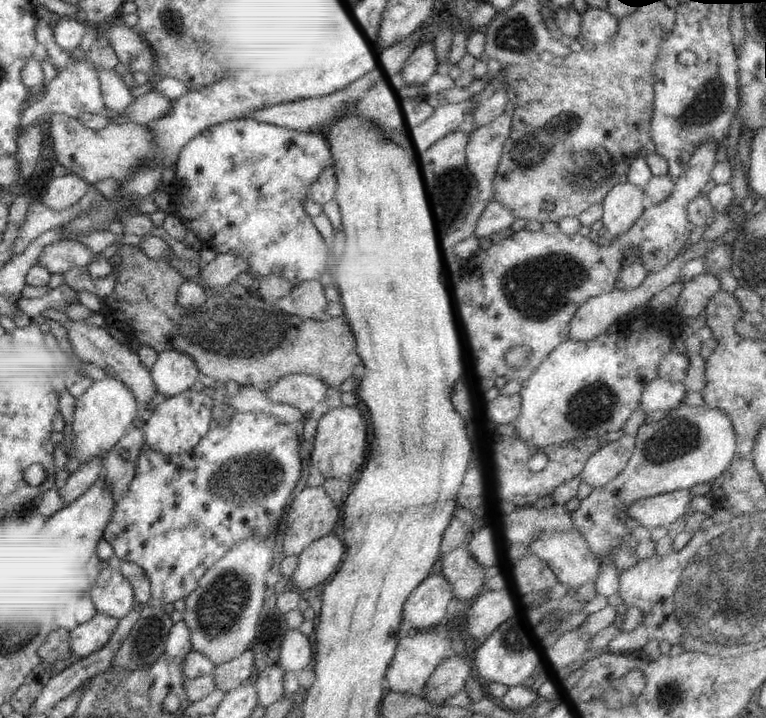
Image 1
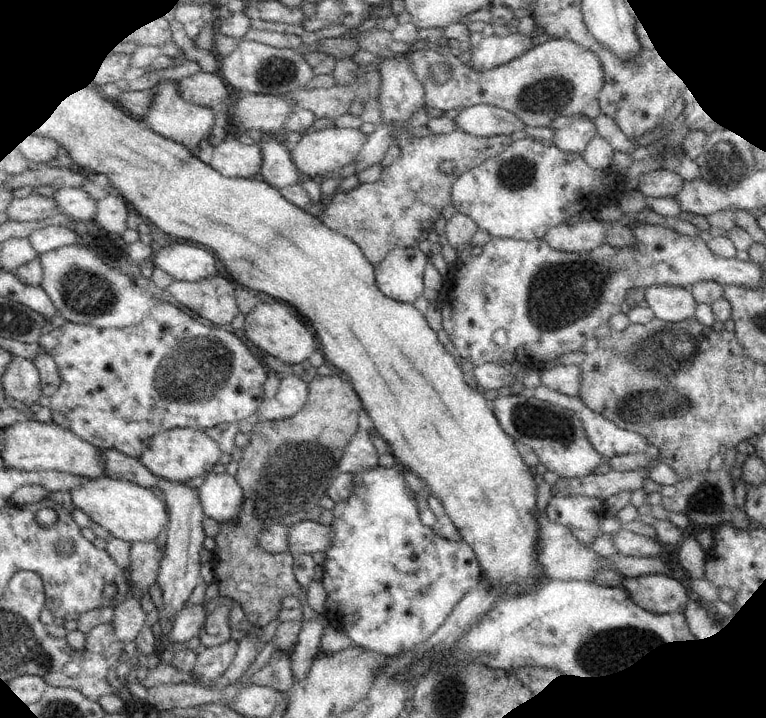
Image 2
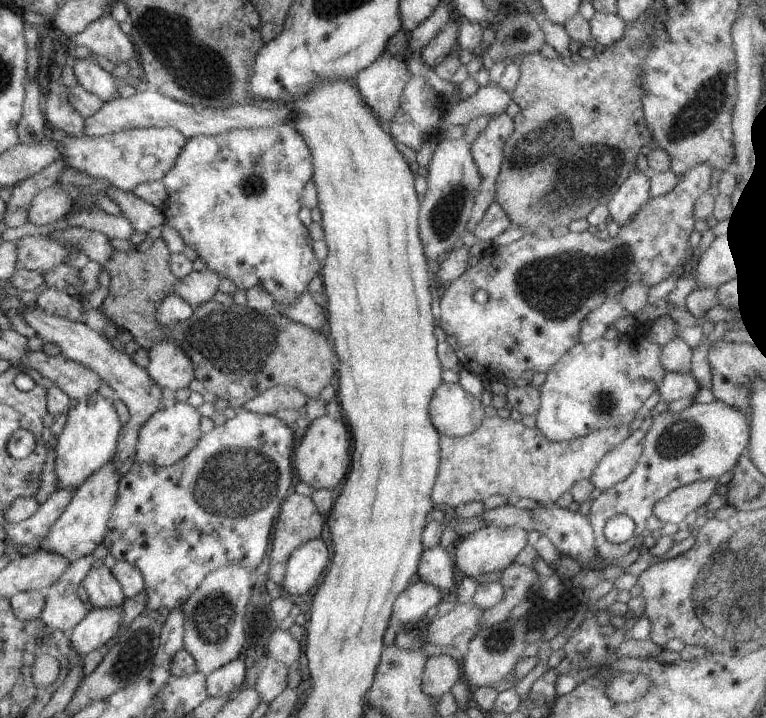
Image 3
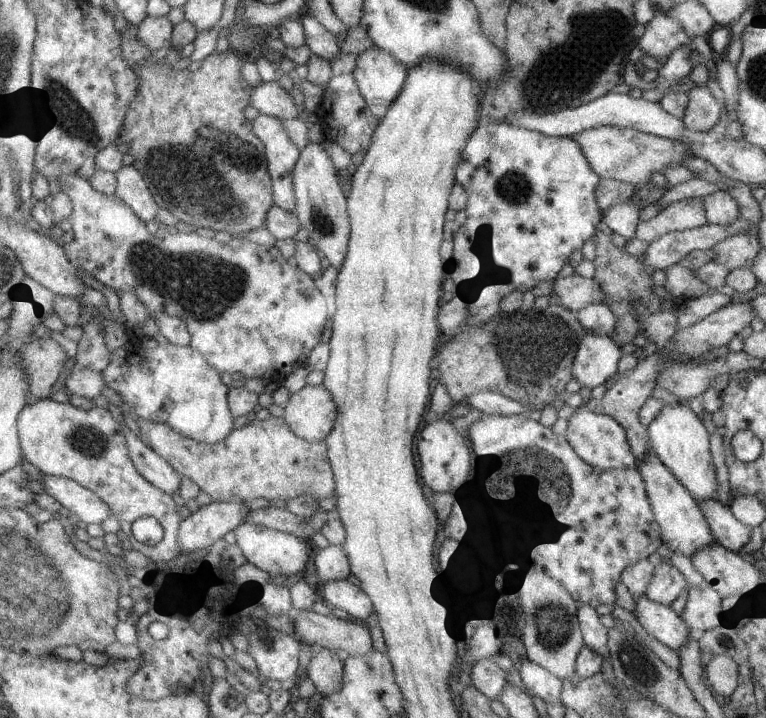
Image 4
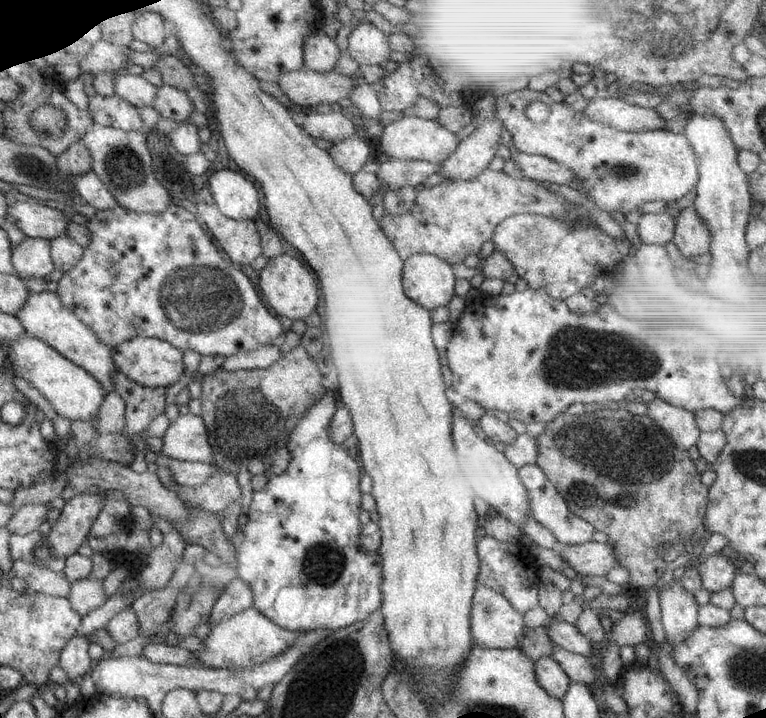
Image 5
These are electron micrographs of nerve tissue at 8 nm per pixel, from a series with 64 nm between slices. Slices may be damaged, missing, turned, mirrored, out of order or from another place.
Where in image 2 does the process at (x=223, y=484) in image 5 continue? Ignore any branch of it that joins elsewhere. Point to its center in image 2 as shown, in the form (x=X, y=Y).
(x=304, y=537)

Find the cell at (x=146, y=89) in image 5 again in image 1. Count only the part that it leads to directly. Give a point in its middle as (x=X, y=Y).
(x=239, y=702)

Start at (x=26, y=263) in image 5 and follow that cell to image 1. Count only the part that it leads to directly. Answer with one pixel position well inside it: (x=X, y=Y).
(x=111, y=594)

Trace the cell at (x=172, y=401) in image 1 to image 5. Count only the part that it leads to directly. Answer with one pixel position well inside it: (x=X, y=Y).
(x=153, y=362)

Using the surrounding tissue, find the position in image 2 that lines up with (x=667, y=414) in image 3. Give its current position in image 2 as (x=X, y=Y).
(x=551, y=123)

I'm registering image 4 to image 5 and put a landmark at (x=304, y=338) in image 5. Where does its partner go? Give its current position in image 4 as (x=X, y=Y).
(x=449, y=408)

